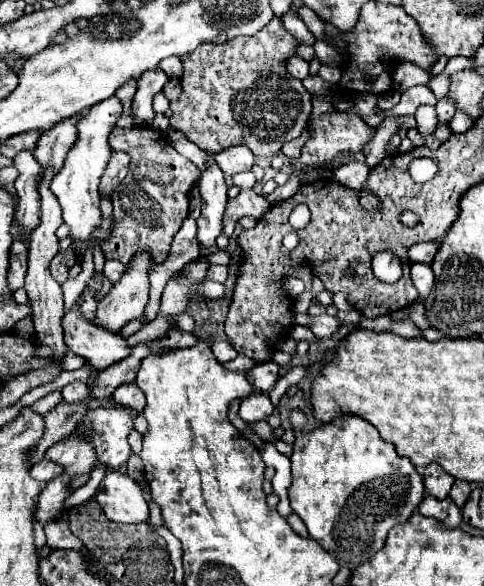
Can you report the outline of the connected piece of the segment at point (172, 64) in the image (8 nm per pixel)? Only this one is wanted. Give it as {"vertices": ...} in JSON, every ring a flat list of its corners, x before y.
{"vertices":[[174,56,164,58,158,66,160,66,160,68,164,68,164,72,166,72,170,78,180,80,180,76,182,76,182,62,180,62,178,58,174,58]]}

